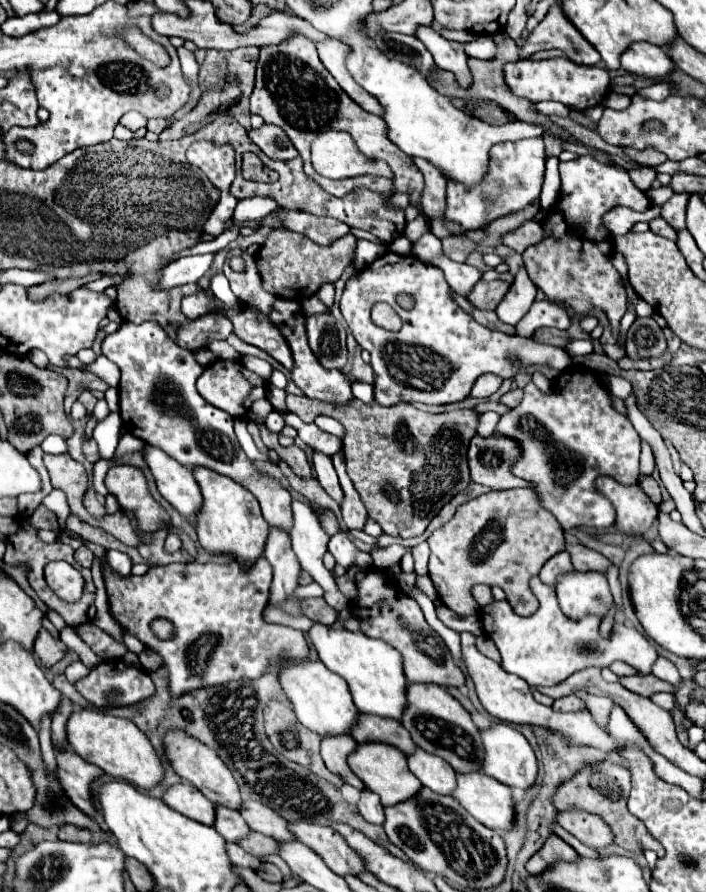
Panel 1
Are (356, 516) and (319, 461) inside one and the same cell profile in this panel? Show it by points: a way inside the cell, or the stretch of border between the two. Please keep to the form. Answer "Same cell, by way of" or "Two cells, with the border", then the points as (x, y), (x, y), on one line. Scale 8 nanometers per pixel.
Two cells, with the border (332, 457), (340, 481), (340, 486), (343, 492), (343, 500), (341, 504)

